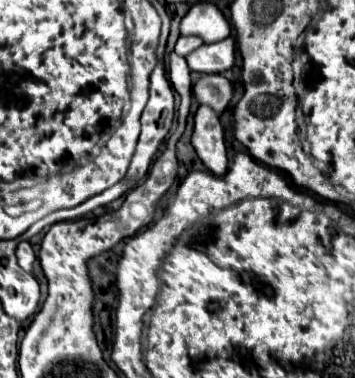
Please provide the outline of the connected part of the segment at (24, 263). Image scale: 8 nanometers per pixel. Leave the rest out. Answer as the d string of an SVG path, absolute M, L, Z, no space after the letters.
M26 240L20 242L20 244L18 244L18 250L16 250L16 256L18 256L18 264L20 264L26 272L32 272L32 264L34 264L34 260L36 260L36 254L34 254L30 242L26 242Z

